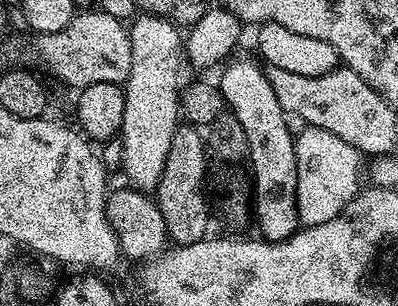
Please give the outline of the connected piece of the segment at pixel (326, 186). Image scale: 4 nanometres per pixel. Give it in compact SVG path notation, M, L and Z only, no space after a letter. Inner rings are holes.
M305 126L303 130L301 135L299 132L295 136L296 156L298 157L298 217L304 227L313 227L322 225L322 221L330 221L338 217L338 213L342 213L342 209L346 209L346 205L350 205L352 198L361 190L360 159L362 160L362 153L346 145L342 137L334 137L334 133L326 133L326 129Z

